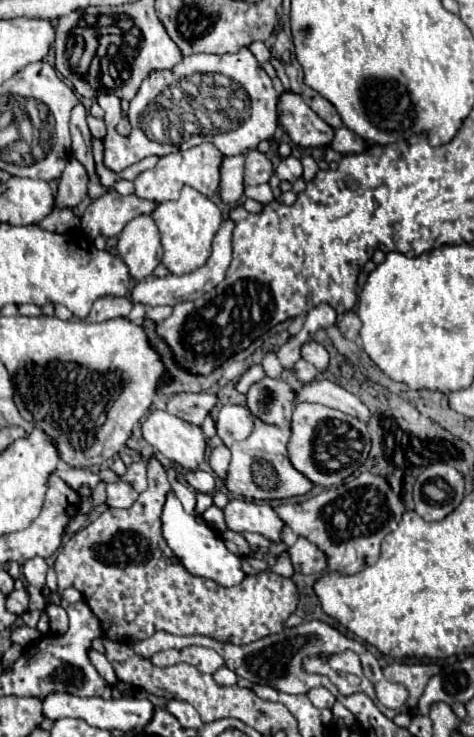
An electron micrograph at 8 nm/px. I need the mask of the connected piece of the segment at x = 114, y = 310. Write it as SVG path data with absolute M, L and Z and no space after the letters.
M100 297L94 301L88 321L106 321L114 317L128 317L132 301L128 297Z

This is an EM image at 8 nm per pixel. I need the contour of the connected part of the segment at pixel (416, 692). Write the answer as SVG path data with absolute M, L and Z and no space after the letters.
M394 663L386 667L386 679L400 683L408 689L408 701L406 701L406 709L412 711L420 699L420 695L424 693L424 687L428 683L428 679L436 674L437 663Z

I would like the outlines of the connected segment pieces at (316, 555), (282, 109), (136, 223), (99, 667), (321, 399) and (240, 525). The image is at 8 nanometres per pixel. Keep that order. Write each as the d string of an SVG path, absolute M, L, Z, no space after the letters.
M298 537L298 541L288 549L288 553L298 573L312 575L312 573L322 573L328 567L328 559L324 551L320 551L316 545L312 545L304 537Z
M286 91L278 101L278 119L296 145L302 147L328 147L334 129L322 121L300 95Z
M140 215L124 227L118 237L118 253L136 281L152 275L164 251L158 227L150 215Z
M90 649L90 651L88 651L88 659L90 659L90 663L94 665L94 669L96 669L110 685L116 683L116 673L114 673L112 665L106 661L106 657L104 657L102 653L98 653L96 649Z
M314 379L306 385L302 385L300 389L294 391L296 403L298 401L310 401L310 403L322 403L326 407L338 409L342 413L348 413L360 421L368 421L370 419L370 411L368 407L350 391L342 389L340 385L336 385L330 379Z
M230 499L228 505L224 507L224 517L226 517L228 529L232 531L238 531L238 533L252 531L252 533L264 535L270 541L280 541L280 531L284 523L274 513L274 509L266 503Z

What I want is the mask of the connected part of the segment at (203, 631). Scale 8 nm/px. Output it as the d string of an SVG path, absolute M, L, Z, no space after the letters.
M152 457L148 463L148 489L140 493L136 503L128 509L108 507L96 521L78 531L60 549L54 563L54 571L58 575L58 591L62 593L70 585L78 589L92 613L98 617L104 637L120 643L142 641L156 631L168 631L172 635L206 635L224 643L248 645L266 635L280 633L284 629L282 623L296 611L296 585L290 579L272 573L272 569L266 569L258 575L248 575L240 585L234 587L222 587L204 577L192 577L192 573L188 573L184 565L176 561L176 555L172 553L172 549L168 549L160 531L160 515L168 491L170 481L166 477L166 471L162 463Z

